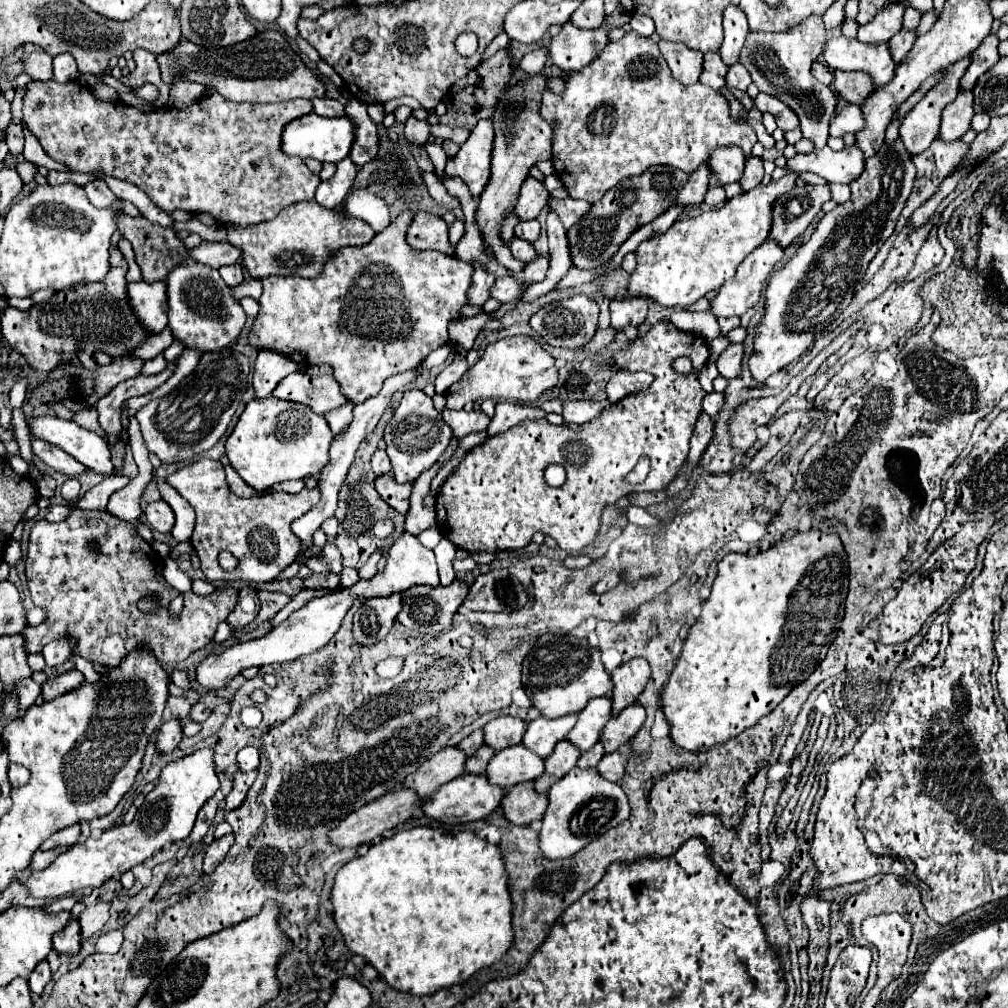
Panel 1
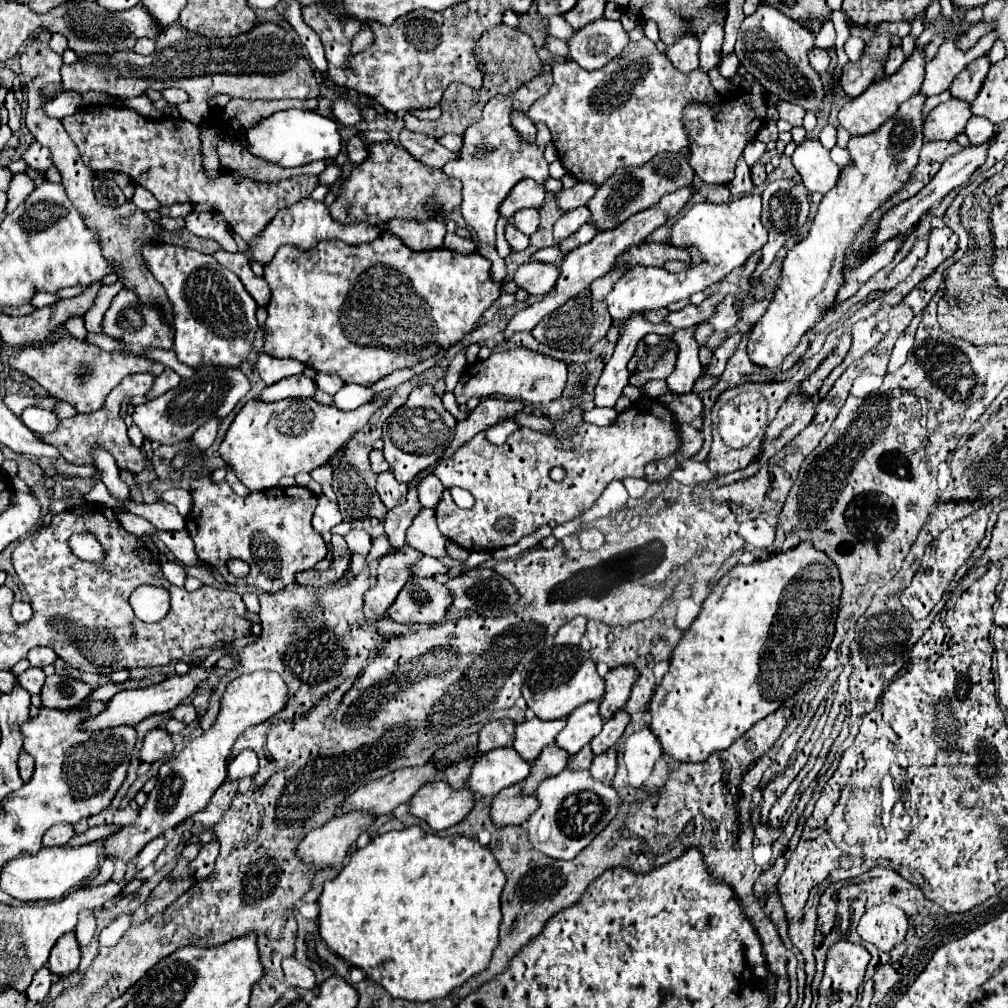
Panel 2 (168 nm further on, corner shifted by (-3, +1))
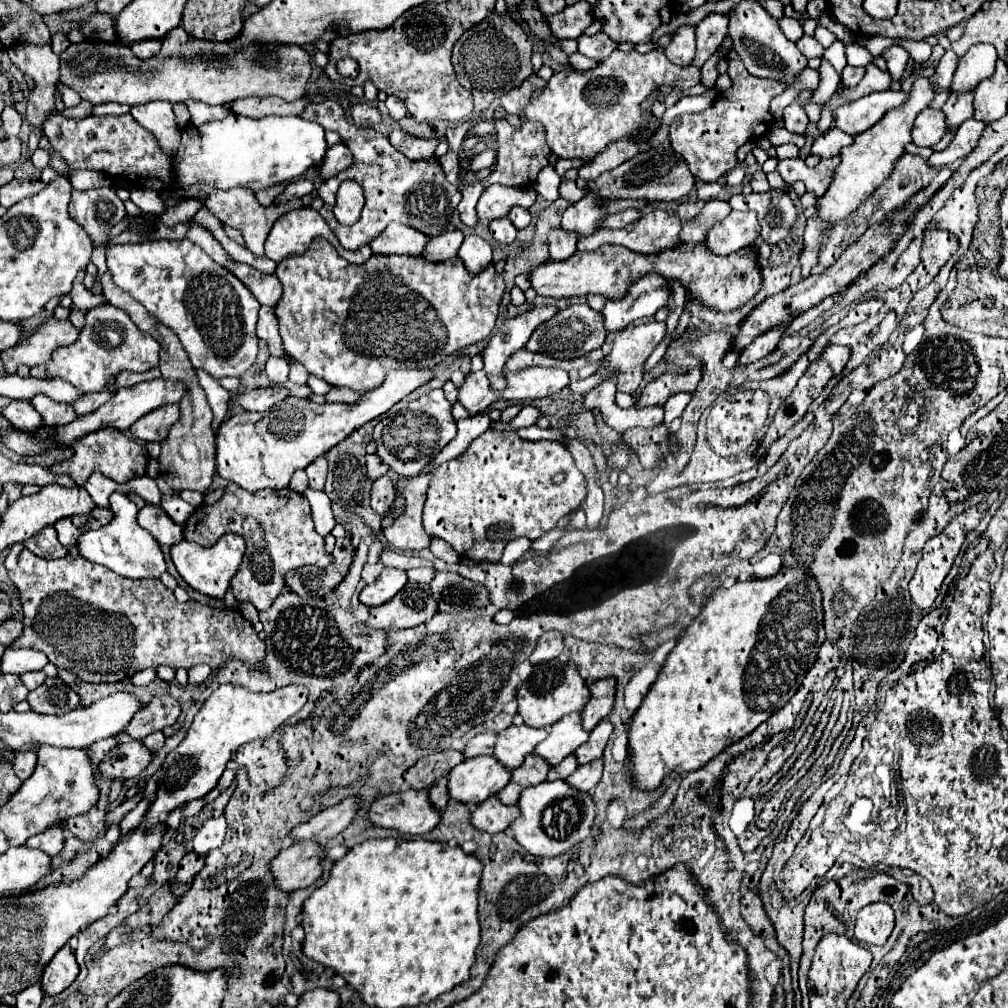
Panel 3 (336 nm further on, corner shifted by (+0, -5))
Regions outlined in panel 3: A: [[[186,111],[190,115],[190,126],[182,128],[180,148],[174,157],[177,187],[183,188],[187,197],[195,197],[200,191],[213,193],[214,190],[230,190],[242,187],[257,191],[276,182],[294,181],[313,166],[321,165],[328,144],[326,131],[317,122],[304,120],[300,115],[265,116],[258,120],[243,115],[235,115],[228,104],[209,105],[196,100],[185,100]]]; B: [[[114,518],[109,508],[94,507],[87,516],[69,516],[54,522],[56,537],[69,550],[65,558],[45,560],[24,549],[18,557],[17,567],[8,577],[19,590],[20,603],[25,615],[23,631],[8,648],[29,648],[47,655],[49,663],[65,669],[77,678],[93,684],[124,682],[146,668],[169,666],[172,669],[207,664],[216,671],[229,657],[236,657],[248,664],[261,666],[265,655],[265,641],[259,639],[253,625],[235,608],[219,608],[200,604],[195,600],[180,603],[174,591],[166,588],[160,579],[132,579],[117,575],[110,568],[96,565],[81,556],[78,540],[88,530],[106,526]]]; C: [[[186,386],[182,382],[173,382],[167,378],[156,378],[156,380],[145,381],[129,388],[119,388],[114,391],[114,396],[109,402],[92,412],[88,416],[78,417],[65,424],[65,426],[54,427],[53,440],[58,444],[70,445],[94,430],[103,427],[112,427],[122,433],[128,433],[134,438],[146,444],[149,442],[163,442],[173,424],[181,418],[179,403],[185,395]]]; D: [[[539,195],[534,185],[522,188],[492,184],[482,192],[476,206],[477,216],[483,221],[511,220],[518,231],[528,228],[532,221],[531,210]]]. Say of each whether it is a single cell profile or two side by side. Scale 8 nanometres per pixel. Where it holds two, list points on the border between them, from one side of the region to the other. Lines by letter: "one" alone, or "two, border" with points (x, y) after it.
A: two, border (231, 113), (219, 120), (197, 125), (192, 124), (190, 126)
B: one
C: two, border (177, 403), (168, 403), (142, 415), (129, 428), (128, 433)
D: two, border (530, 211), (525, 207), (515, 206), (508, 213), (508, 216)

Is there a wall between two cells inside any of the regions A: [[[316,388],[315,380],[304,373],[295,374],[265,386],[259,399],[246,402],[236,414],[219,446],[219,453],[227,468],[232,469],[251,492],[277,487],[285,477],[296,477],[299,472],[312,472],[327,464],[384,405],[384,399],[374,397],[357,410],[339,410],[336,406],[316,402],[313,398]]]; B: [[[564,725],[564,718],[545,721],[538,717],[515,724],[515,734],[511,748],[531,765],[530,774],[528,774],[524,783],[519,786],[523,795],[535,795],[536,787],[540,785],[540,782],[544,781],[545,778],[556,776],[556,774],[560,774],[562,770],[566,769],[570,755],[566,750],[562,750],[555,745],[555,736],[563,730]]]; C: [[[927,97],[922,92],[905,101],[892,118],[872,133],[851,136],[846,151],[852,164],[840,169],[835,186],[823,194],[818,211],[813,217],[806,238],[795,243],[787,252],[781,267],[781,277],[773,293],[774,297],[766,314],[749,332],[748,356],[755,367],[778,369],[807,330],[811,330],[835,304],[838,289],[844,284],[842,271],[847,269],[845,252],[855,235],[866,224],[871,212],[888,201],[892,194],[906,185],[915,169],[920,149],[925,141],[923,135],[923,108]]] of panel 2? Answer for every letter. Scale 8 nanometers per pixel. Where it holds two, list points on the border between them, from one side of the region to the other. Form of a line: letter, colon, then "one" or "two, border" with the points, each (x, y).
A: two, border (312, 397), (286, 397), (272, 402), (259, 399)
B: two, border (554, 743), (546, 745), (532, 764)
C: one

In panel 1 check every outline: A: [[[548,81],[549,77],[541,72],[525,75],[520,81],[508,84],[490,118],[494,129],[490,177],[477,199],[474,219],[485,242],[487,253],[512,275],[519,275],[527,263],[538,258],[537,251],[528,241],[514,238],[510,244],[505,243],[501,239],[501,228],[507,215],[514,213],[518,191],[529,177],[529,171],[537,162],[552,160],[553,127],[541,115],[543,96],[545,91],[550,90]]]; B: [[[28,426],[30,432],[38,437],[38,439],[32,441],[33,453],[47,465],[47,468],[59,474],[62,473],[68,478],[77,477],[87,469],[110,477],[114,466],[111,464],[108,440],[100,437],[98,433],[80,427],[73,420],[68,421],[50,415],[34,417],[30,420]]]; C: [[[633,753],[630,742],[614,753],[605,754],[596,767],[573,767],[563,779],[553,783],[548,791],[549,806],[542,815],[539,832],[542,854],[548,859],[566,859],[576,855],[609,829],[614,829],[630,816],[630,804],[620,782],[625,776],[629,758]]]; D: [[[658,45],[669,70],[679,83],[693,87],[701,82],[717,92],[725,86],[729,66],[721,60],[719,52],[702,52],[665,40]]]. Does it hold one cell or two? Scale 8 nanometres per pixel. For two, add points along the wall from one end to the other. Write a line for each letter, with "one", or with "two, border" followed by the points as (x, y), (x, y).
A: two, border (509, 244), (510, 252), (525, 264)
B: two, border (38, 439), (41, 438), (58, 446), (87, 468)
C: two, border (596, 767), (609, 780), (619, 782)
D: two, border (704, 52), (701, 60), (701, 71), (698, 77), (699, 81)

